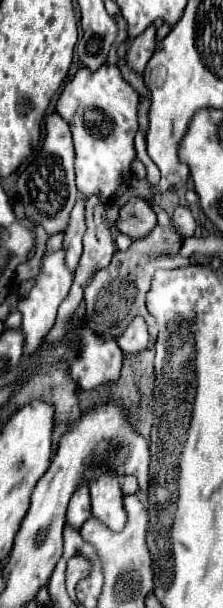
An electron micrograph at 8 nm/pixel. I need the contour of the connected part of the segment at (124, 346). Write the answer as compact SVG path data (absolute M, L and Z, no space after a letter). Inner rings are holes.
M136 316L128 326L126 330L122 332L120 338L116 338L120 350L124 354L136 354L136 352L142 352L146 346L148 346L148 332L146 332L146 322L144 318Z

